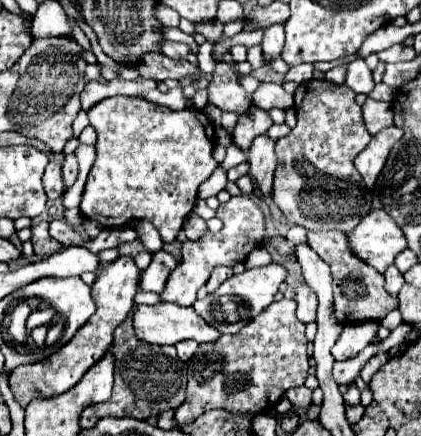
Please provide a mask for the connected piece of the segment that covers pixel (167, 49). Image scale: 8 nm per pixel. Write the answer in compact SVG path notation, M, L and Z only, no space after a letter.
M164 40L162 42L162 54L168 58L186 58L192 50L188 48L188 44L180 44L180 42L170 42Z

